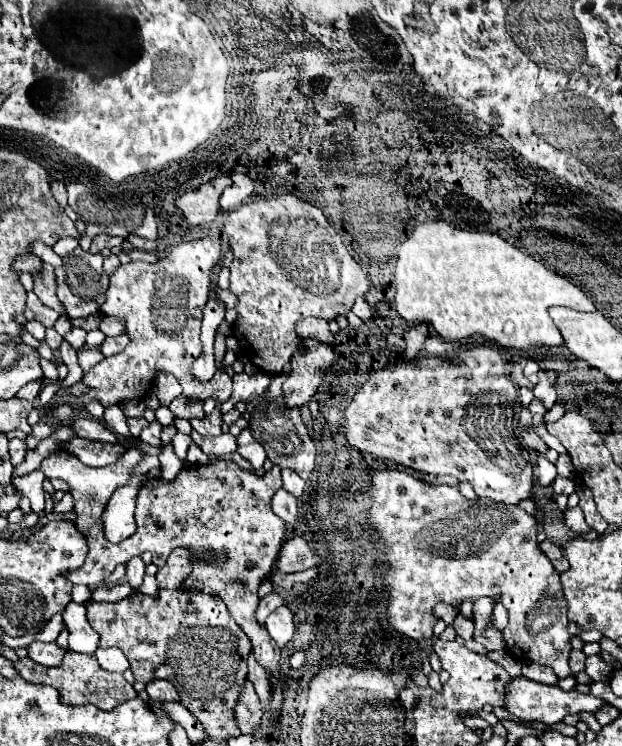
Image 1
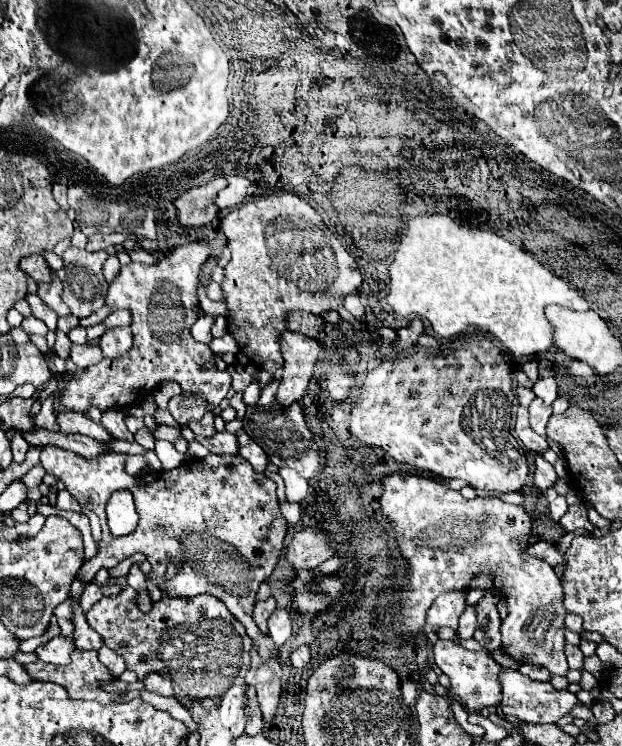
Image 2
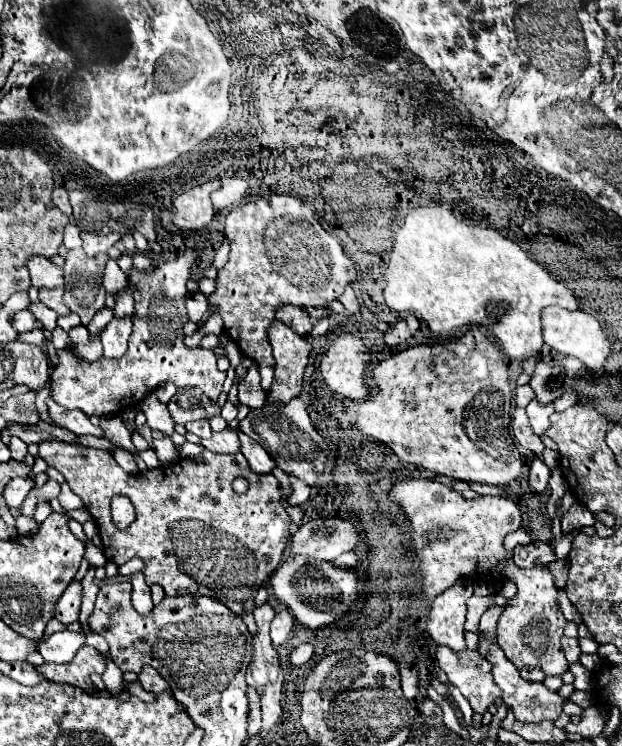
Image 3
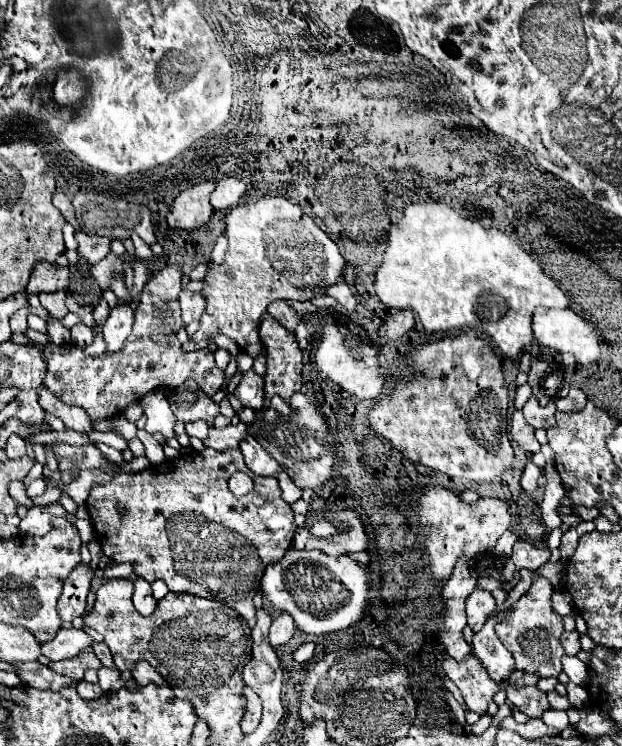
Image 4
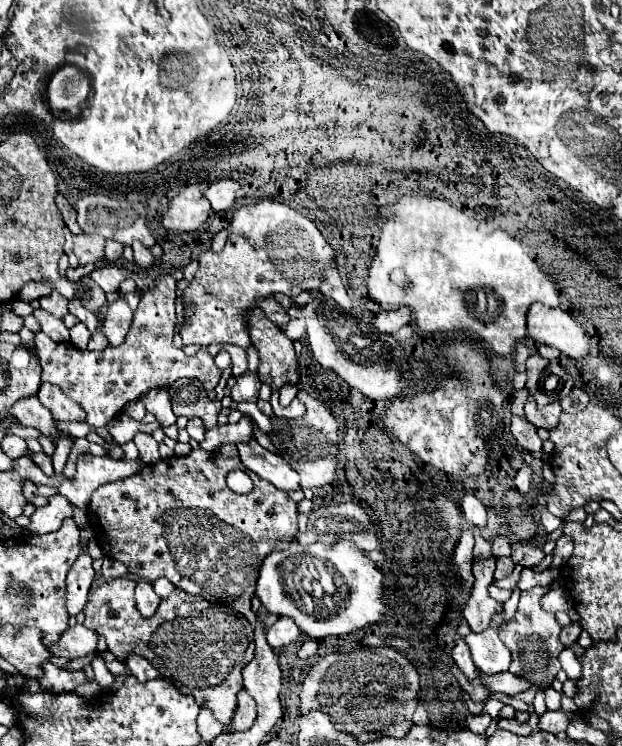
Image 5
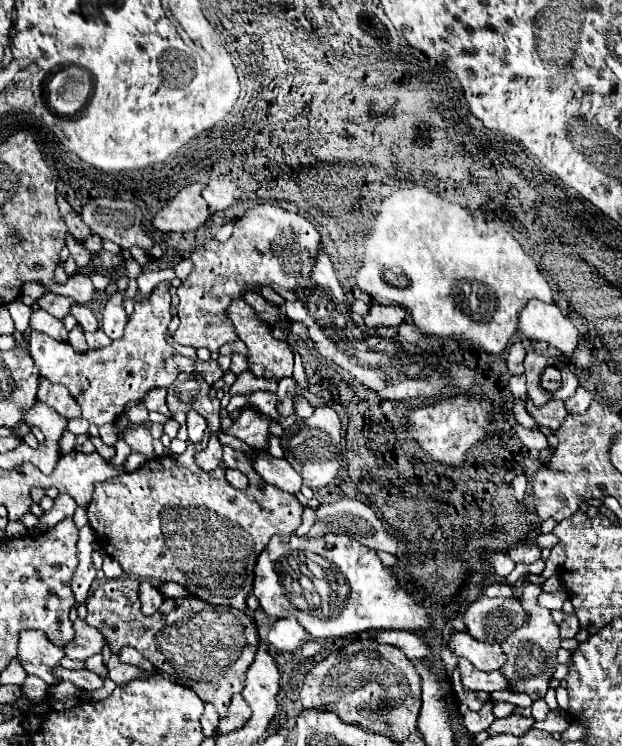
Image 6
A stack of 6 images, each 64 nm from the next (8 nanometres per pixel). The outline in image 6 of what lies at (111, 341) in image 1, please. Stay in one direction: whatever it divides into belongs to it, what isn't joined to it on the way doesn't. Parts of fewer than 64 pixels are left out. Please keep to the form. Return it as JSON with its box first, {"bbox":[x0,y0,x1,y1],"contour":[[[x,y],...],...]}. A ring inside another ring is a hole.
{"bbox":[100,275,128,340],"contour":[[[125,275],[120,277],[125,277],[125,282],[119,282],[117,292],[108,298],[108,302],[106,302],[106,306],[104,306],[104,312],[102,312],[102,324],[100,324],[100,328],[102,328],[112,340],[120,340],[120,338],[122,338],[122,334],[124,334],[124,326],[126,326],[126,322],[128,322],[128,316],[126,316],[126,312],[124,312],[123,298],[123,292],[128,287],[128,278]]]}

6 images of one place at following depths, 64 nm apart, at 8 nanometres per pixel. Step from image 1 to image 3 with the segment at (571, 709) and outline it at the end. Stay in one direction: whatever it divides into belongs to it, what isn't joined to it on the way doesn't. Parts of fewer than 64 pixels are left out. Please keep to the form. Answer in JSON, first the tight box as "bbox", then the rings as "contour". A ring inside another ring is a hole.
{"bbox":[478,638,566,722],"contour":[[[480,638],[480,648],[478,650],[480,650],[480,654],[484,654],[492,662],[494,680],[504,692],[502,702],[508,710],[514,712],[516,720],[520,720],[520,722],[544,722],[544,720],[554,722],[562,714],[562,704],[566,702],[566,698],[562,698],[558,692],[548,690],[544,684],[522,680],[522,676],[518,674],[518,668],[504,656],[504,652],[500,650],[500,646],[496,642],[488,642],[488,640]]]}

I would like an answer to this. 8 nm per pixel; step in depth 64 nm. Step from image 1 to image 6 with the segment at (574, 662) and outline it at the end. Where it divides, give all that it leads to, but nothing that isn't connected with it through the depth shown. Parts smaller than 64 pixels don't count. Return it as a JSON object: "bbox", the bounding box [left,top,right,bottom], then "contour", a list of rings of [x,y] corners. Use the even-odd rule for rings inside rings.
{"bbox":[560,614,580,638],"contour":[[[566,614],[566,620],[560,624],[560,636],[562,638],[574,638],[578,634],[578,630],[580,630],[580,624],[578,624],[576,616]]]}

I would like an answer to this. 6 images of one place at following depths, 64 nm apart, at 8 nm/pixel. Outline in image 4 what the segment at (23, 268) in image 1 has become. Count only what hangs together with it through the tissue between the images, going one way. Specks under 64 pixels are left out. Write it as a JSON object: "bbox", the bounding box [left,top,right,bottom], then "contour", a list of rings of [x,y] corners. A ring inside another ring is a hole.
{"bbox":[26,262,70,294],"contour":[[[36,262],[32,268],[32,276],[28,282],[26,292],[38,294],[38,292],[52,292],[52,290],[64,290],[70,283],[68,268],[60,268],[52,262]]]}

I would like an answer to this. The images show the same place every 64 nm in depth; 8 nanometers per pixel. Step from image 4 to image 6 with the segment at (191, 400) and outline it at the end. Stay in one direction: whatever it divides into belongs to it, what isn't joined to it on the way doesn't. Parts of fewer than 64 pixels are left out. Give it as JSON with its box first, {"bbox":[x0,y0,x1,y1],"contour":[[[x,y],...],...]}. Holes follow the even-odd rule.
{"bbox":[168,374,220,432],"contour":[[[180,374],[168,388],[170,412],[188,414],[190,410],[196,410],[200,416],[206,418],[208,430],[218,432],[220,430],[220,416],[218,416],[220,408],[216,408],[216,404],[210,400],[208,390],[210,386],[198,374]]]}

